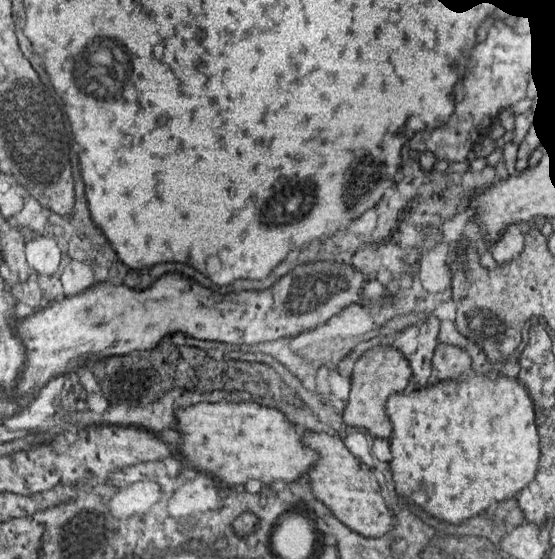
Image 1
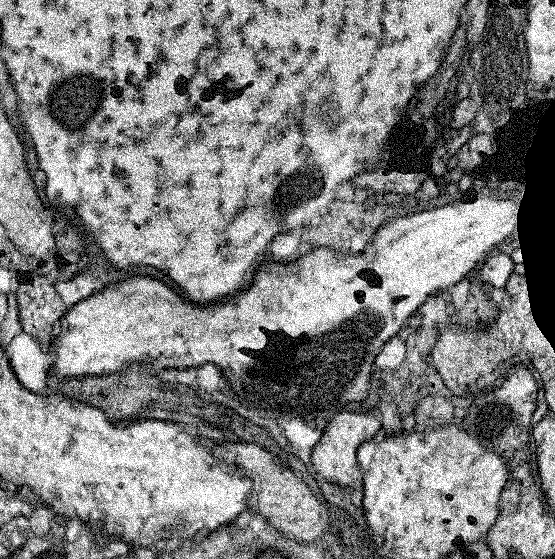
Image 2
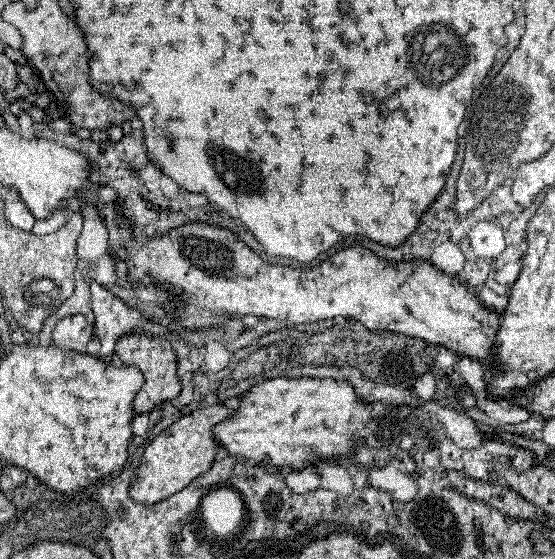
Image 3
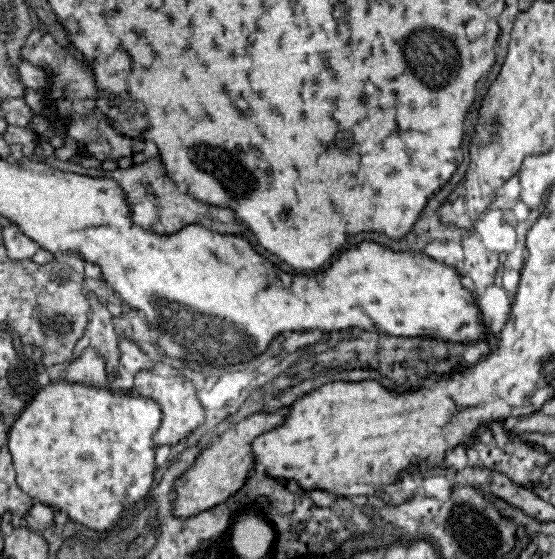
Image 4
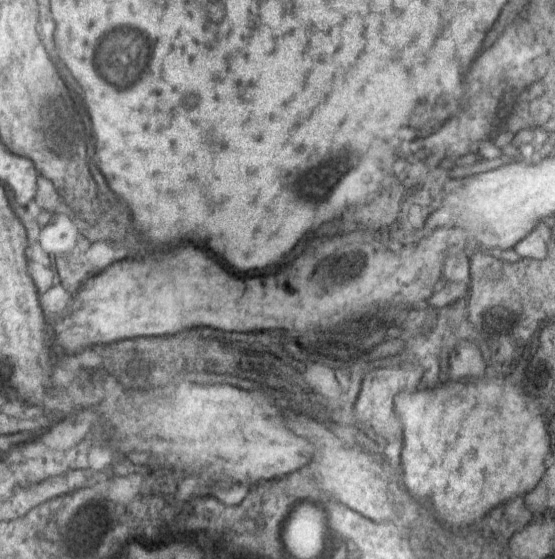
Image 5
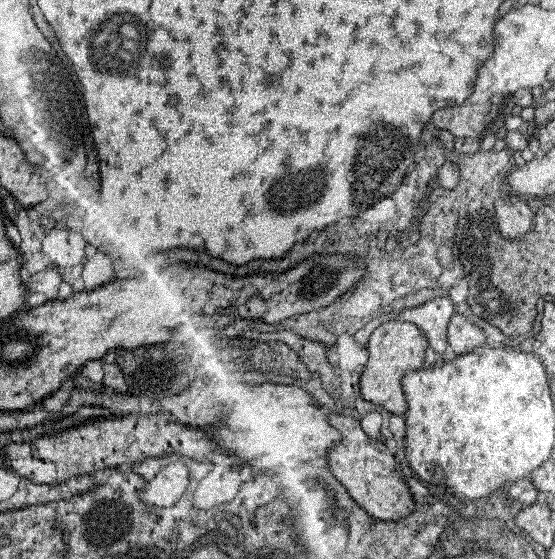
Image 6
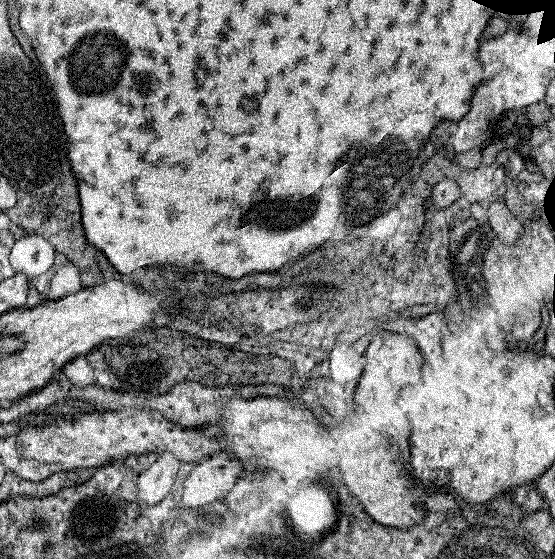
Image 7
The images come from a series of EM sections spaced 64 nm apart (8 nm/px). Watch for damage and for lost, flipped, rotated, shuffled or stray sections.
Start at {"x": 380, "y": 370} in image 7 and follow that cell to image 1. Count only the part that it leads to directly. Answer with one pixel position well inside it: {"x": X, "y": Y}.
{"x": 381, "y": 372}

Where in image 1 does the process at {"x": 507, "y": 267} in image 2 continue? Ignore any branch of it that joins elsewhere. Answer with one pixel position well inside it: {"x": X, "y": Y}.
{"x": 511, "y": 241}

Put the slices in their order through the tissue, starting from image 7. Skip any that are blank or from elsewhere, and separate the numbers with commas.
7, 6, 1, 3, 5, 4, 2

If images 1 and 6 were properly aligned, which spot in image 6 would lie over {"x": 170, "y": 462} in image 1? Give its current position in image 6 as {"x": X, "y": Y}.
{"x": 189, "y": 454}

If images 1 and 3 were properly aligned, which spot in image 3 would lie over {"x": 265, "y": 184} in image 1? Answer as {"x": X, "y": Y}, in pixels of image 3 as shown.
{"x": 269, "y": 159}

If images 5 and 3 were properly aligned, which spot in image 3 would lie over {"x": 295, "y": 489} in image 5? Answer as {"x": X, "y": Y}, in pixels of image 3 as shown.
{"x": 237, "y": 475}

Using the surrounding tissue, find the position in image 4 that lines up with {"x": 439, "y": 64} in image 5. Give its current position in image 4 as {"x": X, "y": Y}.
{"x": 115, "y": 64}

